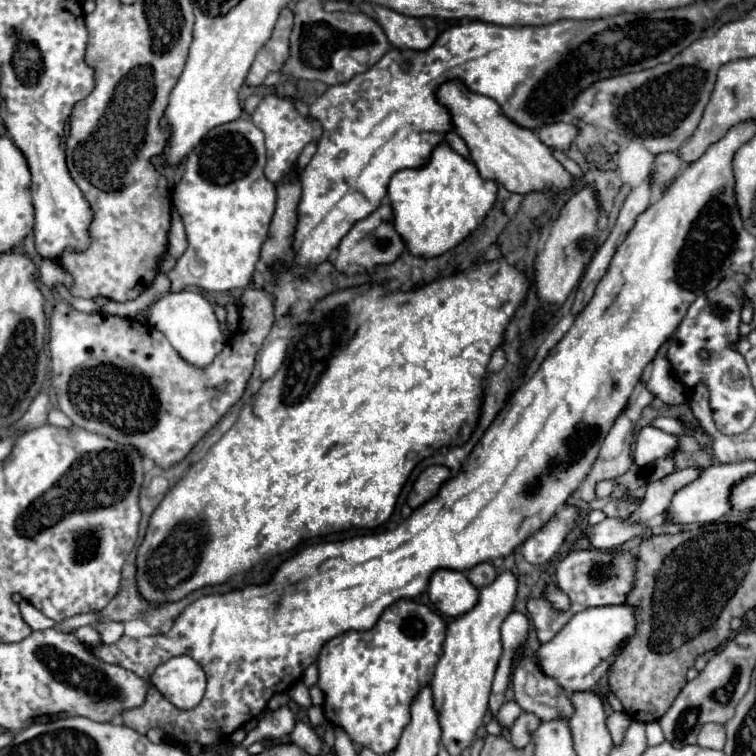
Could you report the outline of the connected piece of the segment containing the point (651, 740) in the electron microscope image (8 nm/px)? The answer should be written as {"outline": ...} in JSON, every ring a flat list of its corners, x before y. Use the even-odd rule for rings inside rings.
{"outline":[[648,722,646,724,646,738,648,738,648,746,656,746,664,742,664,734,658,722]]}

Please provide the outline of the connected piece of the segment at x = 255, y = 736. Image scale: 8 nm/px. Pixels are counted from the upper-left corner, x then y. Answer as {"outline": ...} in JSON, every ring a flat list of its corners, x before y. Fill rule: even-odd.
{"outline":[[280,706,276,710,270,710,266,708,262,718,258,720,258,726,252,728,246,738,242,740,242,748,248,748,250,744,254,742,264,742,264,740,276,740,276,738,282,738,286,734,292,732,296,724,296,718,294,718,294,712,288,708,288,706]]}

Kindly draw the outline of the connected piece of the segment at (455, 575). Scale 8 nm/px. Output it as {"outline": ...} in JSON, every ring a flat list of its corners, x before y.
{"outline":[[436,570,428,588,430,602,446,616,460,616,474,608,478,600,478,588,458,570]]}

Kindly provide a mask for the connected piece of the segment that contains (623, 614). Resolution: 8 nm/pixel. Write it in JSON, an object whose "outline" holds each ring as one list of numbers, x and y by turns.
{"outline":[[618,604,618,606,588,608,576,614,550,642,542,644,536,652,536,658,540,660,540,668,544,668,544,672,552,676,568,692,592,690,596,682,612,668,618,656,616,652,634,634,636,634,634,606]]}

